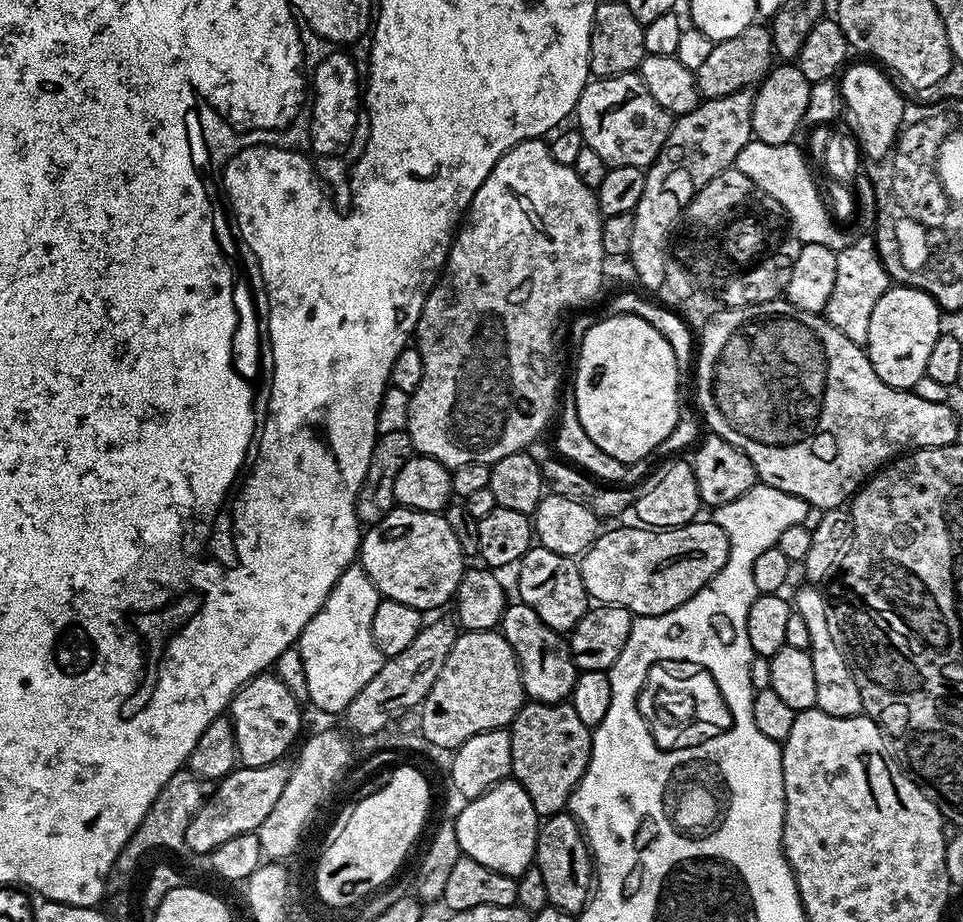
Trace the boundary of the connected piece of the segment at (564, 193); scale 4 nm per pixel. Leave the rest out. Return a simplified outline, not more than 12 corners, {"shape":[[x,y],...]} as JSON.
{"shape":[[544,138],[478,186],[422,306],[406,431],[449,470],[558,408],[600,292],[593,189]]}

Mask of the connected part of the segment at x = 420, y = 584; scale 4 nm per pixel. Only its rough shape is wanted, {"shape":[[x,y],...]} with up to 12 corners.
{"shape":[[399,506],[363,533],[383,599],[449,603],[466,570],[444,514]]}

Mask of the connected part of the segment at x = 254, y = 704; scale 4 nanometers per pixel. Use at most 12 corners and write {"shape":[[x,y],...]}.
{"shape":[[278,677],[232,697],[236,759],[283,761],[301,739],[300,704]]}

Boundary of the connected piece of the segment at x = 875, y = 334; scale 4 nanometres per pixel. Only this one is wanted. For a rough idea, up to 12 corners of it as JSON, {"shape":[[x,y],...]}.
{"shape":[[891,286],[866,351],[886,386],[915,389],[942,334],[940,305]]}

